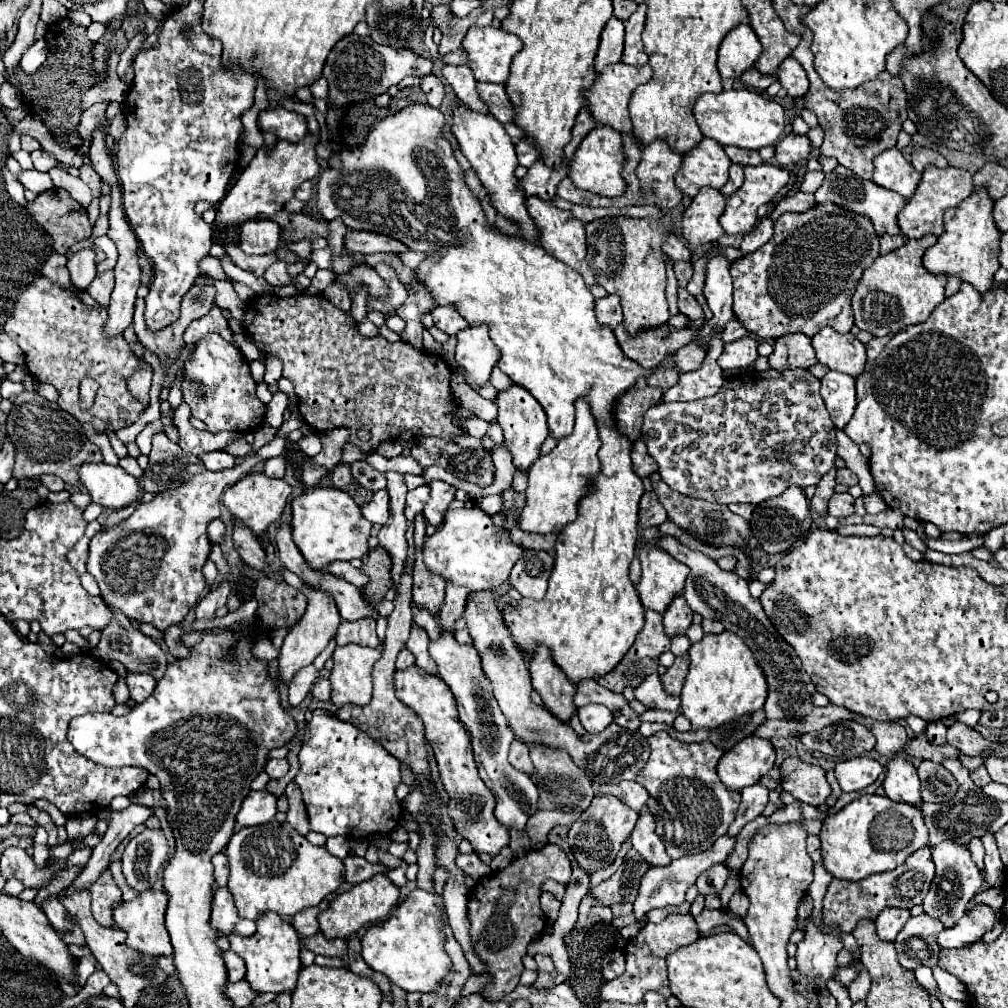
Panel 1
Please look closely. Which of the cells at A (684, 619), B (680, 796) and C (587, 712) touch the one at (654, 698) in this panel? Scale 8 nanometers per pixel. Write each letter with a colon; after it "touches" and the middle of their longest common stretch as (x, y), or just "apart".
A: apart
B: apart
C: apart

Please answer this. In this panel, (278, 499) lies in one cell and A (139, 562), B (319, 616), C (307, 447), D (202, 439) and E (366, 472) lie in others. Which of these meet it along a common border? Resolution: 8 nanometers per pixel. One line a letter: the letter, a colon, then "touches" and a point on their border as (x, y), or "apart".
A: touches (231, 485)
B: apart
C: apart
D: apart
E: apart

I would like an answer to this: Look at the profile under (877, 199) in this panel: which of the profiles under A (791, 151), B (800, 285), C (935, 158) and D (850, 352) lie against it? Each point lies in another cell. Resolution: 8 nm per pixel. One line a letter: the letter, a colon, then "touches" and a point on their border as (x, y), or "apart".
A: apart
B: touches (854, 211)
C: apart
D: apart

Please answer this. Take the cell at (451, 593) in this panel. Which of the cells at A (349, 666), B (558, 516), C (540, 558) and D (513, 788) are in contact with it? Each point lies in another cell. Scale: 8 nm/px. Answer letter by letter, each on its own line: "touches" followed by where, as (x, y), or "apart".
A: apart
B: apart
C: apart
D: touches (446, 629)

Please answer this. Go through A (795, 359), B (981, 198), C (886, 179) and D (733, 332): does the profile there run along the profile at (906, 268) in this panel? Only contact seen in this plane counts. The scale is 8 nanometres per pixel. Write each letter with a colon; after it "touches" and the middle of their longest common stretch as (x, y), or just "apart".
A: apart
B: touches (925, 267)
C: apart
D: apart

